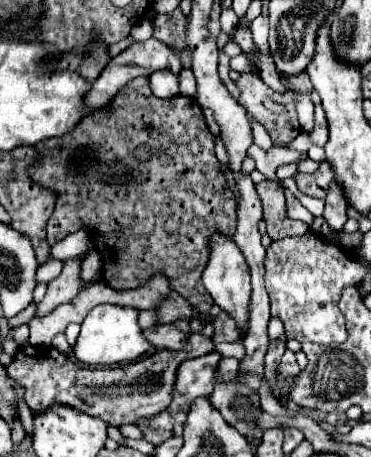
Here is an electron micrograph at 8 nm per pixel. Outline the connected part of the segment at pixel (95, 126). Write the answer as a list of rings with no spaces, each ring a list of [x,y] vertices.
[[[137,77],[128,82],[124,89],[121,90],[113,102],[111,102],[111,108],[109,110],[101,110],[97,112],[95,116],[87,116],[73,132],[61,136],[61,138],[49,138],[49,140],[43,140],[39,144],[35,144],[35,150],[37,150],[37,160],[29,166],[29,176],[35,184],[47,188],[47,190],[53,190],[57,200],[55,200],[55,212],[47,224],[47,242],[53,246],[57,244],[59,240],[63,240],[65,236],[77,232],[79,228],[85,228],[93,240],[93,246],[95,250],[101,254],[101,274],[103,274],[103,280],[113,288],[113,290],[127,290],[127,288],[139,288],[143,286],[153,274],[161,272],[169,278],[171,282],[171,288],[181,294],[185,300],[191,302],[191,306],[197,310],[197,312],[209,312],[213,300],[211,296],[207,294],[207,290],[203,288],[203,282],[201,282],[201,274],[209,262],[209,254],[211,254],[211,248],[209,248],[209,240],[215,232],[223,234],[223,236],[233,236],[235,234],[235,228],[237,228],[237,216],[235,216],[235,198],[233,198],[233,192],[229,190],[227,186],[227,180],[225,180],[225,174],[221,172],[219,168],[219,162],[215,158],[215,138],[213,134],[209,132],[205,120],[203,120],[203,112],[199,108],[199,104],[193,100],[193,98],[185,98],[185,96],[175,96],[175,98],[169,98],[169,100],[163,100],[156,98],[150,89],[148,77]]]

